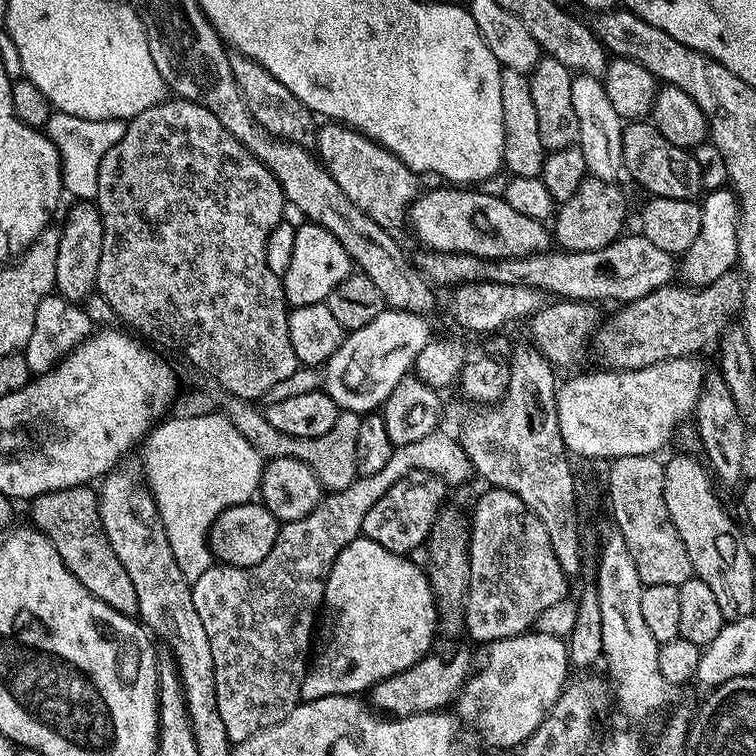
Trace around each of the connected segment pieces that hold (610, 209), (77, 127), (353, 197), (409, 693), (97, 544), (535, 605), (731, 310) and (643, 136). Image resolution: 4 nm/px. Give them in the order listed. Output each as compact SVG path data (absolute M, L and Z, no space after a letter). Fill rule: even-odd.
M596 177L586 178L577 193L566 203L559 205L556 219L552 224L552 234L563 251L596 251L615 241L623 231L624 196L611 181Z
M53 111L46 125L46 134L54 142L60 152L63 191L76 196L77 201L95 201L98 194L98 166L102 166L102 158L106 158L106 150L114 146L114 142L122 139L125 121L122 120L91 120L78 118L74 114Z
M335 122L321 124L324 125L321 126L320 133L318 133L318 128L314 136L314 144L316 140L317 148L315 148L315 151L318 153L324 167L327 168L328 173L334 178L334 182L338 182L342 194L346 194L346 198L350 198L350 202L354 202L354 206L358 206L358 210L362 210L370 218L374 218L374 222L378 222L378 226L396 230L396 227L403 220L405 223L406 213L409 211L412 201L416 199L421 191L420 184L416 181L419 180L417 173L411 172L396 155L386 151L381 144L375 144L370 137L364 136L356 129Z
M460 648L449 656L423 656L414 666L386 678L381 684L371 689L371 703L383 710L389 717L417 716L419 712L439 712L447 709L451 700L455 701L463 692L465 684L474 675L472 668L472 652L468 648Z
M89 485L66 487L65 489L68 492L76 492L76 496L80 496L80 500L76 500L76 496L56 496L54 491L48 492L48 500L44 500L40 495L30 506L31 523L34 526L48 524L48 520L40 520L40 512L44 512L44 508L60 508L60 504L64 504L64 512L68 512L68 504L80 504L80 512L84 512L84 516L80 516L80 512L76 512L76 524L72 524L72 528L68 528L68 524L64 524L64 528L56 528L56 532L64 532L64 536L56 536L56 540L60 540L60 544L55 544L56 540L51 544L62 558L66 568L78 578L86 590L90 590L100 601L106 602L108 606L118 610L123 616L137 617L139 615L138 596L135 593L134 584L130 582L130 576L126 574L123 567L108 568L108 564L118 564L120 561L113 547L110 546L109 539L106 538L100 512L88 512L88 504L84 504L84 500L93 500L97 496L95 489Z
M489 487L480 496L473 516L470 516L468 533L468 593L464 595L464 632L476 640L491 642L505 640L511 636L521 636L535 625L544 610L562 602L569 595L569 577L564 575L558 558L554 556L554 546L550 546L550 534L542 526L539 518L531 512L510 490Z
M729 270L709 284L699 286L683 286L679 288L676 282L662 285L645 297L630 301L617 307L612 317L605 319L599 325L594 336L594 348L600 351L607 367L612 370L638 370L651 364L657 364L670 358L679 356L695 357L696 352L703 350L707 344L715 345L719 341L725 328L733 323L732 320L741 315L744 307L744 282L741 273Z
M651 122L625 123L622 158L626 172L629 172L648 191L649 197L696 200L701 195L702 175L695 155L687 148L674 146L674 142L667 140Z

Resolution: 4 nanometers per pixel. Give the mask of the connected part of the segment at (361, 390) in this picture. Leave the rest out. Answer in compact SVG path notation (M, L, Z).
M386 310L374 322L366 322L366 326L351 329L345 335L323 373L323 387L341 410L375 413L388 401L394 386L413 371L422 346L433 339L434 332L424 319L418 312Z

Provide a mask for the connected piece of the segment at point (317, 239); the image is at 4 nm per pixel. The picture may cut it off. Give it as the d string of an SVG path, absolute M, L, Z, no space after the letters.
M301 223L294 238L294 258L290 260L290 266L282 277L284 299L292 308L325 303L329 294L353 272L354 265L346 246L342 246L342 242L338 242L330 230L321 224Z

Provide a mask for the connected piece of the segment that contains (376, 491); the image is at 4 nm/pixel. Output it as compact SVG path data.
M437 430L426 434L426 438L422 438L418 442L410 442L409 444L401 444L393 447L390 458L386 462L386 466L382 466L382 470L373 476L357 475L356 480L350 486L346 486L346 490L341 492L328 492L321 499L319 506L310 514L306 514L306 518L298 518L290 520L279 525L280 533L275 533L274 539L271 541L268 553L261 555L255 564L249 564L247 568L234 568L231 564L217 563L215 566L208 568L206 574L202 574L196 580L191 581L192 585L192 601L194 602L195 619L200 619L200 628L204 631L204 636L208 639L208 652L212 655L210 666L214 670L214 682L216 683L216 701L218 702L218 714L222 718L222 726L226 728L226 734L229 741L239 742L250 738L254 734L258 734L262 730L266 730L270 726L274 726L278 722L282 722L301 703L300 687L302 686L302 678L308 670L310 663L310 652L308 656L308 647L312 644L312 627L316 624L316 611L322 608L324 604L324 583L328 581L330 570L334 566L334 562L338 558L338 554L354 539L357 539L363 533L364 519L366 514L370 514L370 506L374 506L374 502L378 502L378 498L382 498L382 494L386 494L386 490L390 490L390 486L394 486L394 482L398 482L407 472L430 472L440 477L445 485L464 484L468 480L468 476L473 475L472 463L468 460L468 455L463 452L463 448L455 439L448 437L443 430Z

